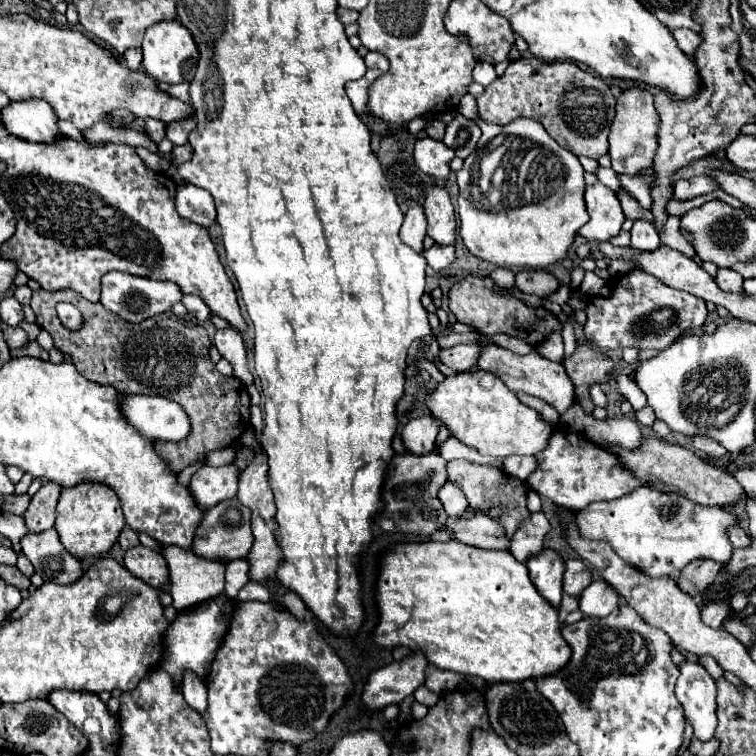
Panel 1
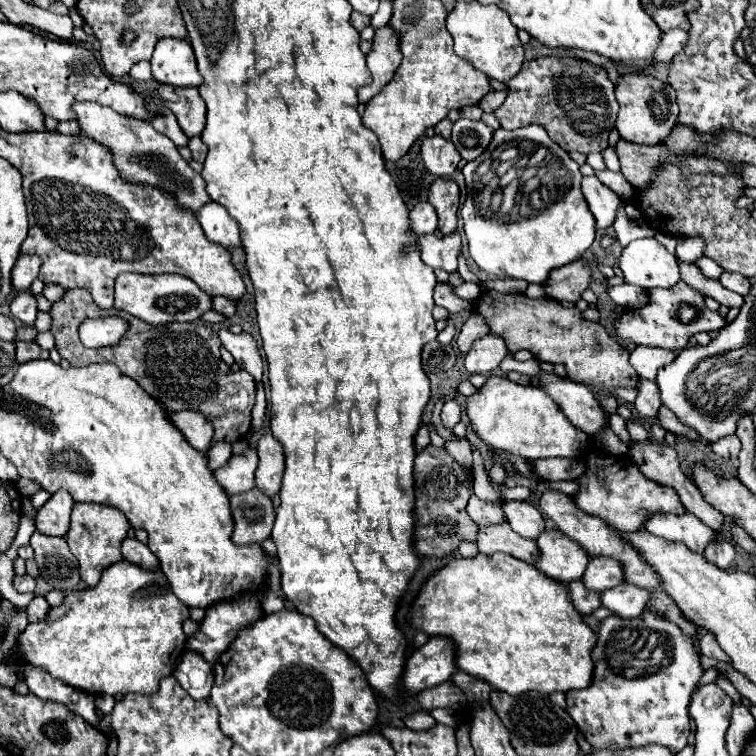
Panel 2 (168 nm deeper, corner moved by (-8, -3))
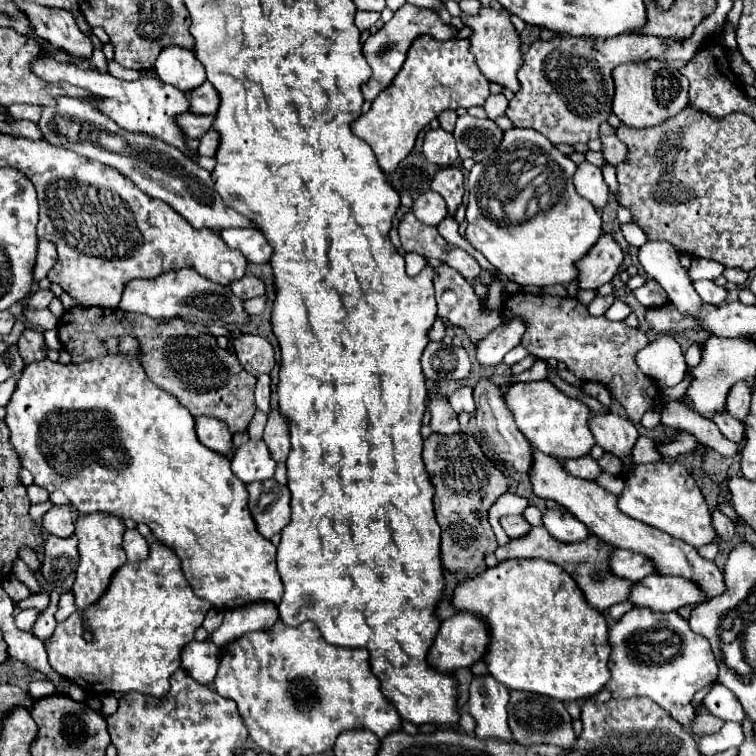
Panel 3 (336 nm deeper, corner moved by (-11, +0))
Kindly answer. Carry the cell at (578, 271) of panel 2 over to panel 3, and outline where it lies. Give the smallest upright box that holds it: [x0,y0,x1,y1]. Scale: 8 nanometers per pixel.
[576,232,624,290]

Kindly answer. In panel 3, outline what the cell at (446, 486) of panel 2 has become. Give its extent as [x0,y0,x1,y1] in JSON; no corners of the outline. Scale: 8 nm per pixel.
[424,434,510,578]

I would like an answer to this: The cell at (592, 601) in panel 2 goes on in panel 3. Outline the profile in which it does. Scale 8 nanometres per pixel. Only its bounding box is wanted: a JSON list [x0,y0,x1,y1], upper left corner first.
[496,526,632,612]

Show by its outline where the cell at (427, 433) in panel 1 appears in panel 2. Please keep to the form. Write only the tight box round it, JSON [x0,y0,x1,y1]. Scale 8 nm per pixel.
[441,399,461,429]

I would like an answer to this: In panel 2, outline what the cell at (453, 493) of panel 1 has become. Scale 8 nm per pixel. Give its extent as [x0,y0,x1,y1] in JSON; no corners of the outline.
[467,495,505,527]

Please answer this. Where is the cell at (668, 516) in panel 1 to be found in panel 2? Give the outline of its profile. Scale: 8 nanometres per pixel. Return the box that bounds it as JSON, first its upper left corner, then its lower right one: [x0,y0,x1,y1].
[641,513,717,553]

